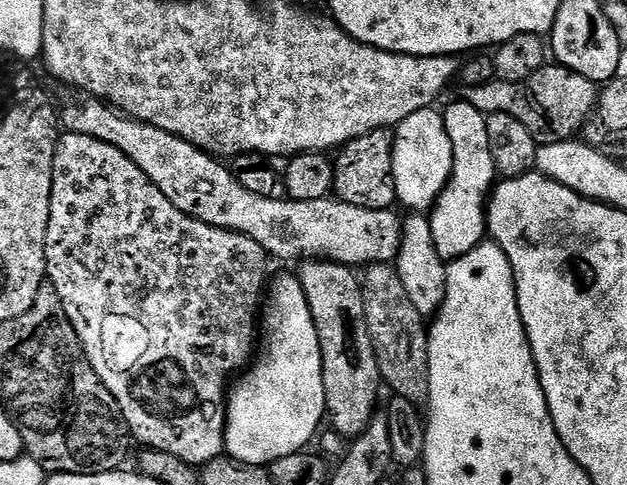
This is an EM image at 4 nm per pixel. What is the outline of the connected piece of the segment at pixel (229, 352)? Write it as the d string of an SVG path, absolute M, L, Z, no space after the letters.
M65 132L60 135L53 165L51 216L45 245L47 278L51 284L53 282L52 287L55 292L60 295L66 307L76 315L79 322L79 317L81 317L80 325L84 327L87 334L87 329L89 329L90 336L97 341L106 368L115 377L125 381L125 386L129 389L135 405L147 407L148 419L142 424L141 429L137 428L135 432L136 439L140 443L142 441L141 444L144 447L179 456L181 460L194 468L204 467L211 460L224 455L225 433L228 427L227 391L231 386L229 377L236 370L244 371L254 357L255 347L259 342L259 315L263 310L263 299L266 297L267 283L271 278L269 262L271 263L270 254L251 236L234 230L224 230L179 212L179 208L175 208L175 204L171 204L171 200L167 200L167 196L163 196L163 192L156 184L119 148L103 140L95 140L86 134Z

